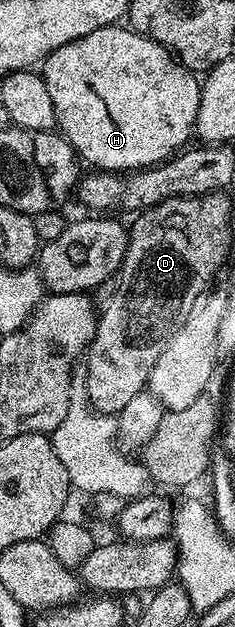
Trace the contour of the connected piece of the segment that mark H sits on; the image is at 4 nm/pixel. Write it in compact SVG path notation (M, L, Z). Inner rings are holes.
M127 26L99 27L94 29L94 33L86 33L86 37L78 37L66 45L62 45L57 51L50 52L48 58L43 60L42 74L46 85L46 93L50 97L50 105L54 105L54 117L56 118L56 127L59 134L67 139L69 145L76 150L77 156L85 164L87 164L86 162L89 163L89 168L113 173L131 173L146 167L155 167L157 163L172 158L187 144L184 142L188 138L193 138L196 118L198 117L198 105L200 104L201 80L158 41L154 41L145 35L139 35L137 31L133 31Z

